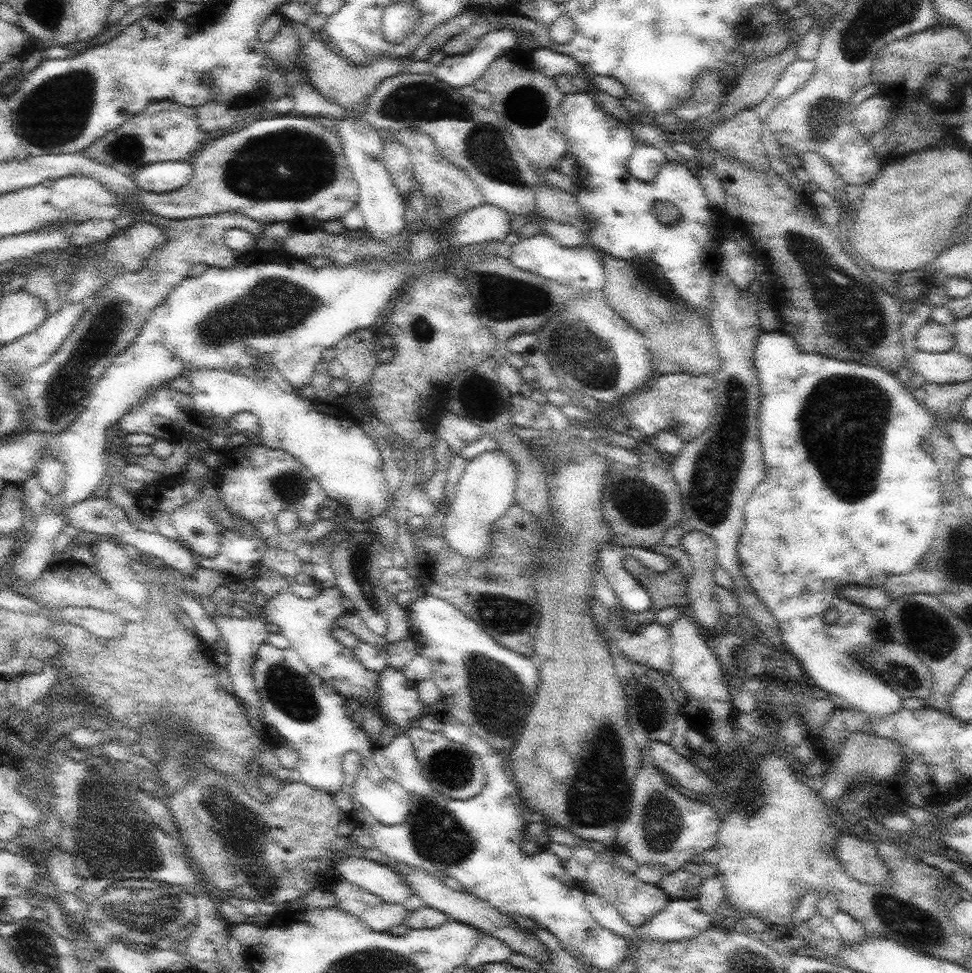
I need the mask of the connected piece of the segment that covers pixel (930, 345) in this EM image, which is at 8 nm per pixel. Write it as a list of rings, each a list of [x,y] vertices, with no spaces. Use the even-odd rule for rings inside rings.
[[[930,319],[916,333],[916,348],[926,352],[948,352],[955,345],[952,328]]]

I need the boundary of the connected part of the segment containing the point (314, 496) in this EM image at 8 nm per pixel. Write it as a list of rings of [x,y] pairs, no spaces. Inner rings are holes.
[[[250,444],[217,451],[222,454],[222,462],[216,468],[216,481],[226,510],[258,527],[260,537],[266,541],[268,549],[296,551],[306,542],[307,532],[320,520],[320,510],[328,499],[312,471],[289,452],[266,448],[264,445]],[[282,510],[298,514],[300,526],[291,534],[282,534],[277,528],[276,518]]]

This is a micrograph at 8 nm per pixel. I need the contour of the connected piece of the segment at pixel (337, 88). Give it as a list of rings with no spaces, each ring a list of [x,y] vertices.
[[[310,40],[305,54],[308,56],[301,56],[301,58],[308,60],[302,63],[306,81],[311,83],[329,102],[336,102],[348,110],[352,107],[367,106],[368,96],[372,96],[384,80],[397,76],[404,69],[400,60],[392,60],[390,57],[370,65],[352,65],[348,59],[322,40]]]

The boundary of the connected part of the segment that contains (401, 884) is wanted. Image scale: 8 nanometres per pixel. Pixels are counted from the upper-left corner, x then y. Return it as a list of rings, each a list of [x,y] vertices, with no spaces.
[[[366,856],[344,858],[336,864],[336,872],[344,880],[368,890],[390,904],[402,904],[414,894],[407,880],[397,870],[378,864],[378,861]]]

